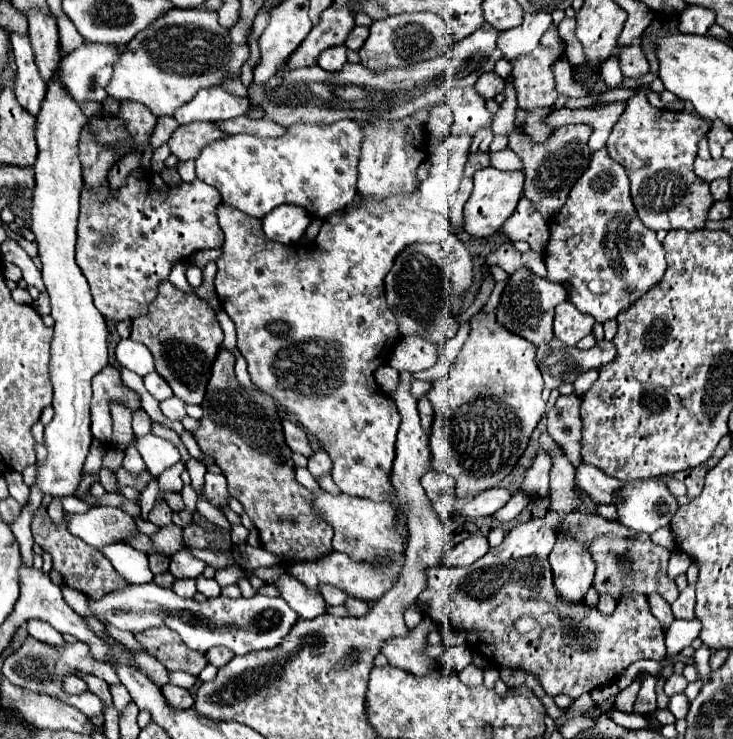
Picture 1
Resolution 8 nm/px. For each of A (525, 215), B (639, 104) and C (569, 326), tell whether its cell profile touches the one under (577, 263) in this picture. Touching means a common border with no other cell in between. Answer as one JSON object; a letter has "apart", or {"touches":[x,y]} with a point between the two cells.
{"A":{"touches":[548,237]},"B":{"touches":[629,190]},"C":{"touches":[581,310]}}

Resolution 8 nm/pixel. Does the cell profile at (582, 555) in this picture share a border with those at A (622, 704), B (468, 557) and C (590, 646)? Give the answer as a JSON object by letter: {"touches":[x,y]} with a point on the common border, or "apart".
{"A":"apart","B":"apart","C":{"touches":[552,581]}}

